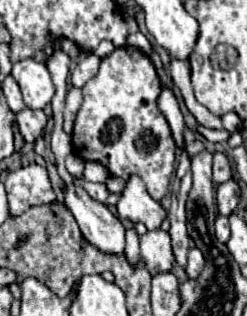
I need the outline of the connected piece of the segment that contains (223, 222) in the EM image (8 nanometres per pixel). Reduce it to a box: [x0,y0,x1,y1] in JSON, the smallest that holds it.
[215,217,229,243]

